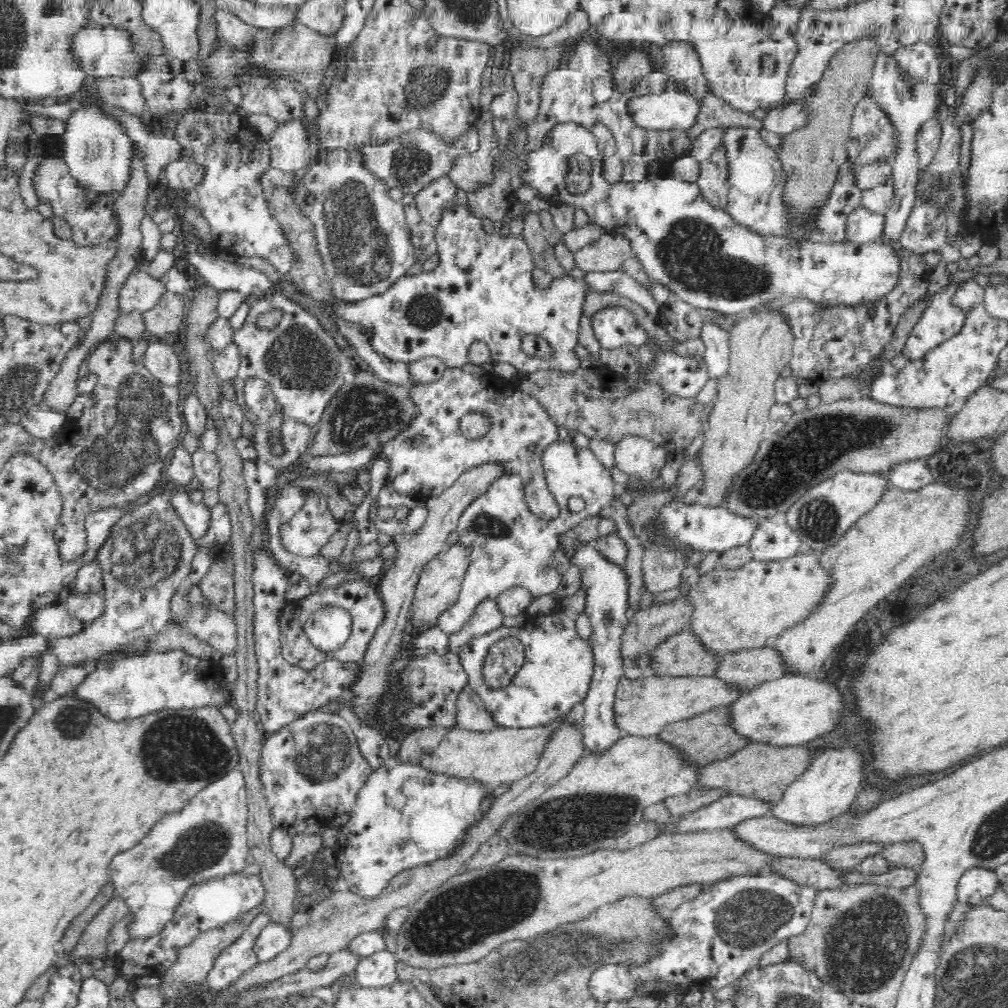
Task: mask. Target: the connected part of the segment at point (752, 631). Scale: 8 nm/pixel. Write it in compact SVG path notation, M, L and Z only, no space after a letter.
M814 552L779 561L753 558L742 567L719 567L704 576L699 576L697 568L687 564L680 577L680 587L690 586L690 599L694 601L689 629L694 628L709 648L722 653L774 643L782 632L804 624L818 613L836 588L836 577L824 568L822 559Z

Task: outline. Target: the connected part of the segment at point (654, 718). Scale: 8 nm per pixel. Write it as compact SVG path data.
M645 673L644 676L627 679L619 678L614 712L616 723L624 734L647 736L658 735L667 724L699 715L716 707L730 706L750 690L714 676L674 676Z

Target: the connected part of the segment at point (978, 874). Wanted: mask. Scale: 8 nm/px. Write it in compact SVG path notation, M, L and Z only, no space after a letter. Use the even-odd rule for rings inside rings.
M980 866L968 868L960 874L960 878L956 882L956 898L980 903L994 893L996 884L998 884L998 878L993 870Z

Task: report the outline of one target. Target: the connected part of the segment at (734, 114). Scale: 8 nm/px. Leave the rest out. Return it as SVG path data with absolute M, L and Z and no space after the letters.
M710 92L700 108L700 116L696 126L686 130L687 140L692 144L702 132L710 128L753 128L760 132L764 130L764 121L756 119L752 113L742 112L732 108L722 99L716 98Z

